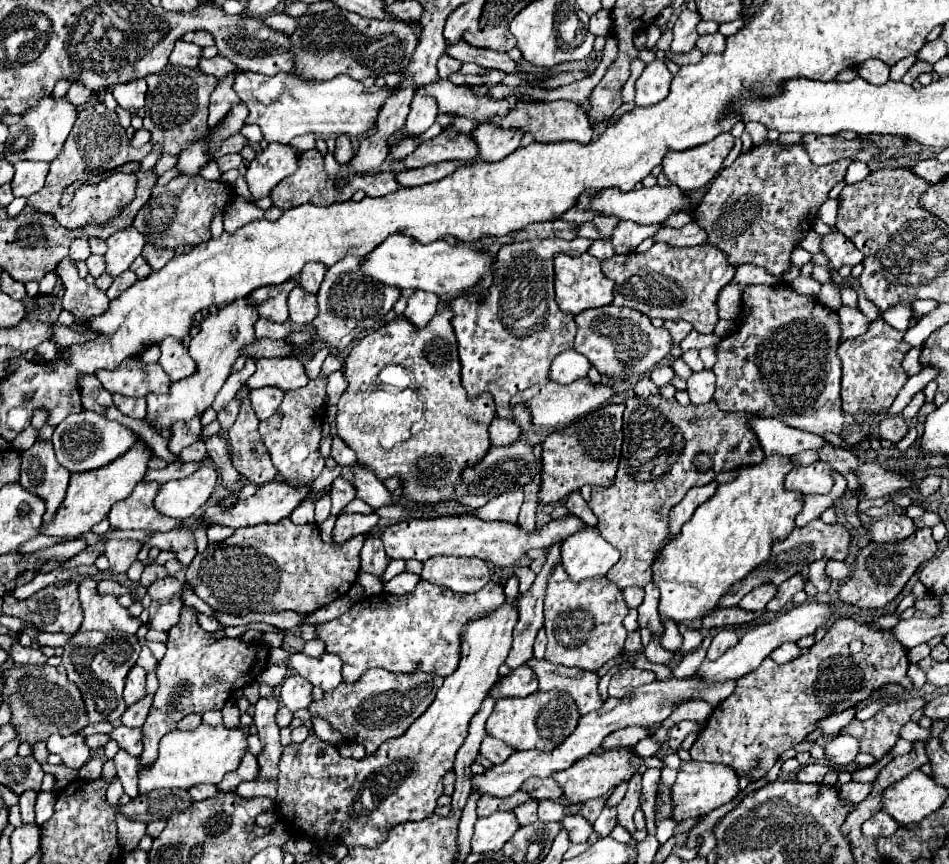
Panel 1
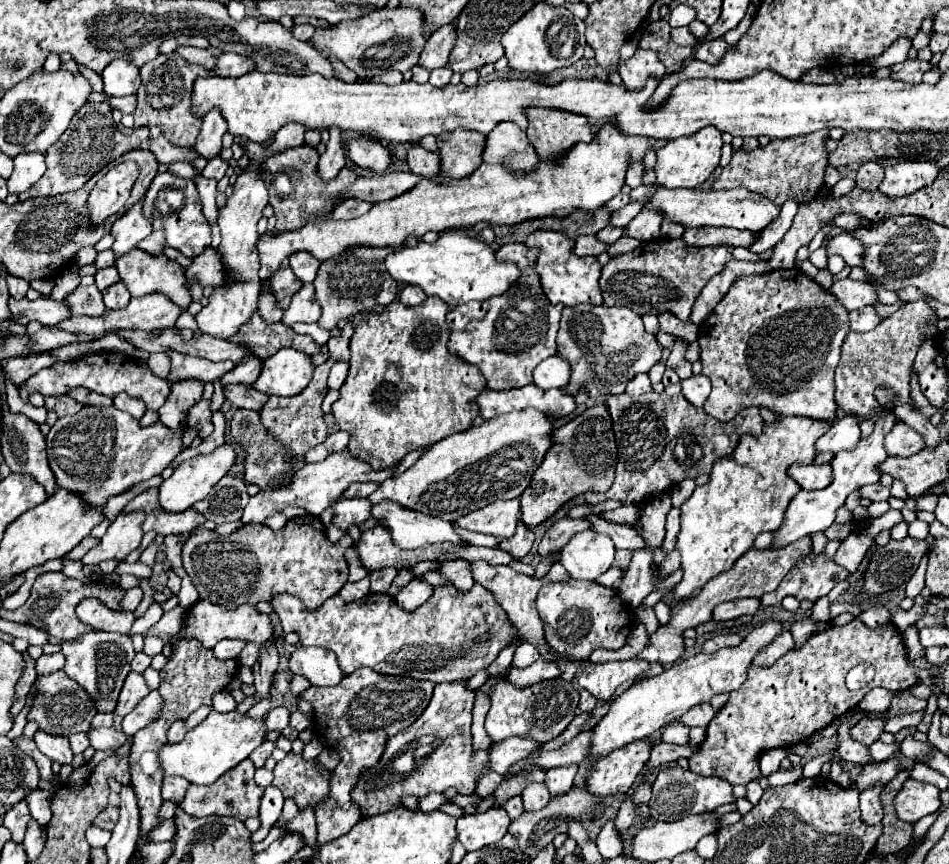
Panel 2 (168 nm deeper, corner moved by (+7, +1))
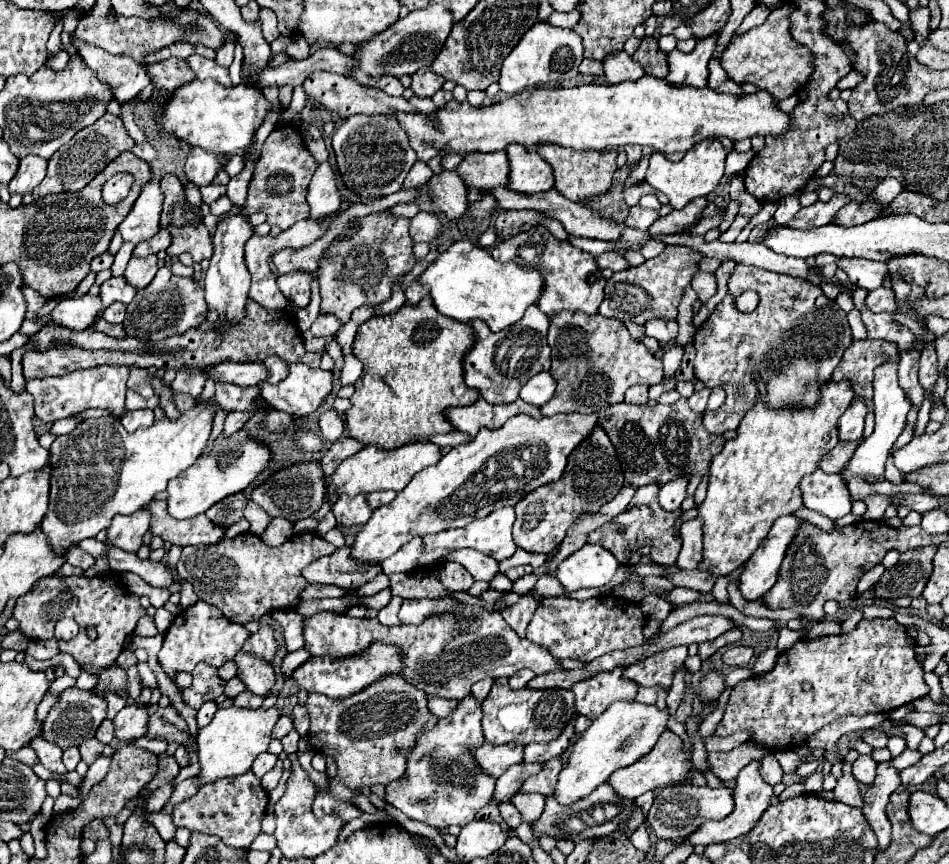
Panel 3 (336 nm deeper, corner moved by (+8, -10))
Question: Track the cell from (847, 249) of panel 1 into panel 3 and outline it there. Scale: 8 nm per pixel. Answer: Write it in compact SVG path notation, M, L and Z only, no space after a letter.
M842 256L838 258L838 268L842 268L848 274L854 286L860 286L866 290L874 290L882 286L882 280L888 276L888 268L884 262L872 262L872 260L860 260L860 258L848 260L846 256Z

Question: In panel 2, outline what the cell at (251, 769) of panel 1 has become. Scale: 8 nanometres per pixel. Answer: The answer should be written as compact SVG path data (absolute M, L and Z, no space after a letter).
M249 759L237 765L237 769L229 769L229 773L225 773L225 777L219 777L213 785L189 785L185 797L179 801L179 807L191 817L209 817L209 815L225 817L227 815L245 823L245 819L259 815L259 803L263 797L263 787L259 787L253 781L253 773L255 773L255 765Z

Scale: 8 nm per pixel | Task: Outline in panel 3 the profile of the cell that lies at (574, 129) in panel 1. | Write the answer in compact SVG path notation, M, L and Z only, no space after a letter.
M534 144L532 152L540 154L554 170L554 188L572 202L582 202L588 196L602 194L610 188L612 174L616 170L616 152L576 152L574 148L560 148L560 144Z

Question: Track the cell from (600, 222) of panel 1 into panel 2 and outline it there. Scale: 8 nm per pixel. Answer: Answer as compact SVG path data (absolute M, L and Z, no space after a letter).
M629 201L623 209L619 209L619 211L615 211L615 213L611 215L611 225L615 225L615 227L627 227L629 221L631 221L641 209L643 209L643 201Z

